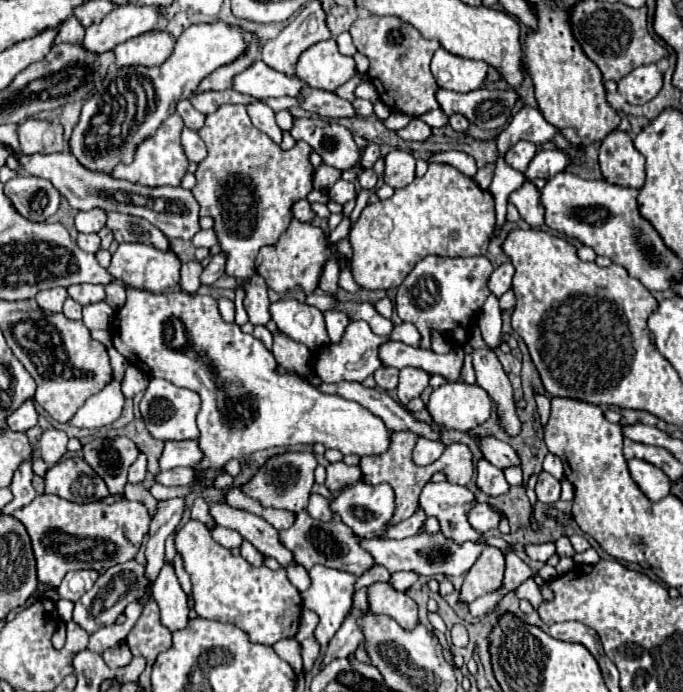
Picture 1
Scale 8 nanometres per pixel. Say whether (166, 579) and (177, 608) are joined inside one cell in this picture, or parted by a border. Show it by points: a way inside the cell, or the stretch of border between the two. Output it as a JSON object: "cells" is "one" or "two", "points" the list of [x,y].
{"cells":"one","points":[[174,583]]}

